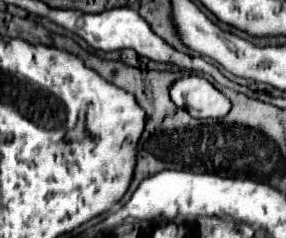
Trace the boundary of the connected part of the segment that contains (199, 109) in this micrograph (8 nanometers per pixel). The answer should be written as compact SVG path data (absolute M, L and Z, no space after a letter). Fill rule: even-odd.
M186 75L176 79L170 85L170 97L178 107L190 111L192 117L214 119L230 111L230 101L200 75Z

